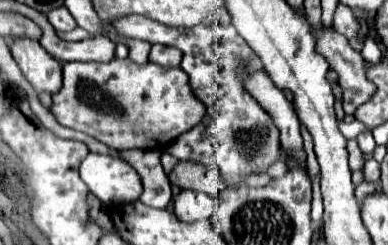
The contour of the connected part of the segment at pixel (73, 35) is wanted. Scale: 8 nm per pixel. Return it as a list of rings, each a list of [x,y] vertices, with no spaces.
[[[77,28],[77,30],[71,30],[69,32],[56,31],[59,38],[65,41],[79,41],[83,38],[91,38],[89,32],[85,32],[83,28]]]

